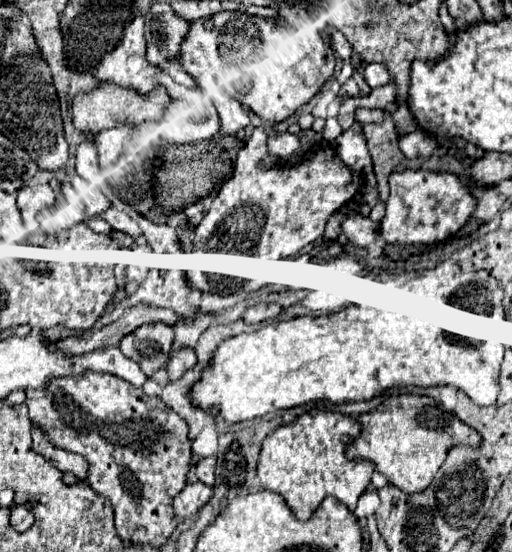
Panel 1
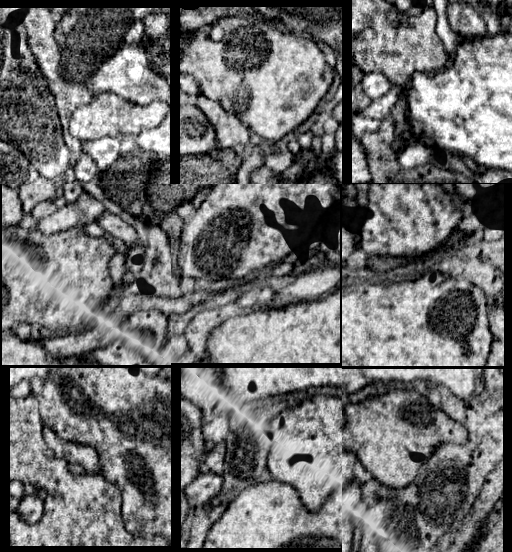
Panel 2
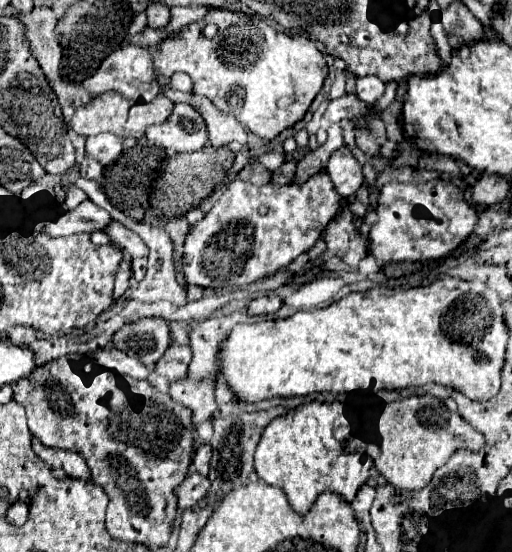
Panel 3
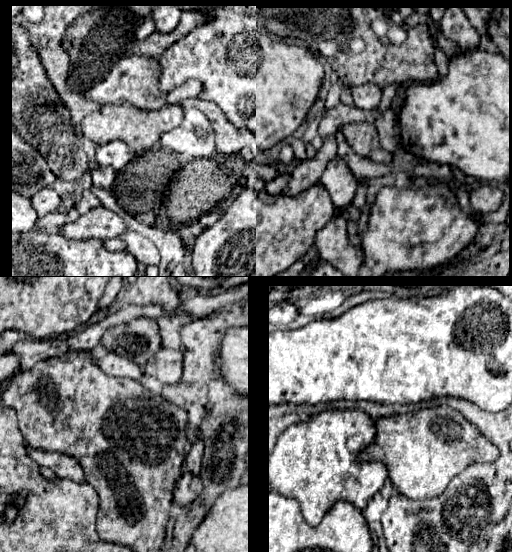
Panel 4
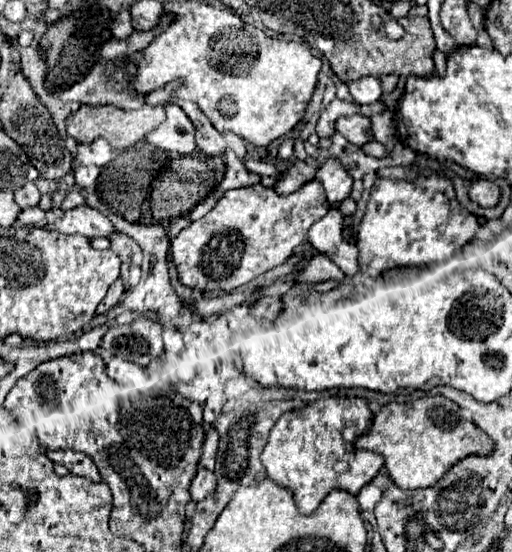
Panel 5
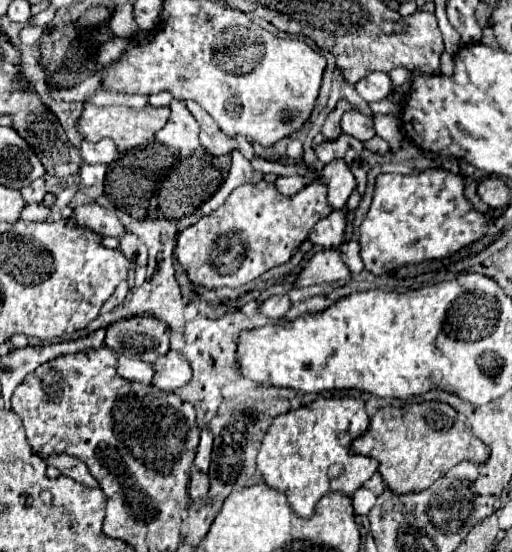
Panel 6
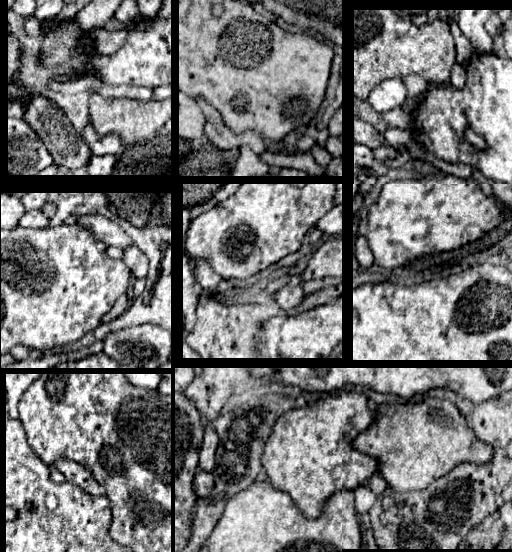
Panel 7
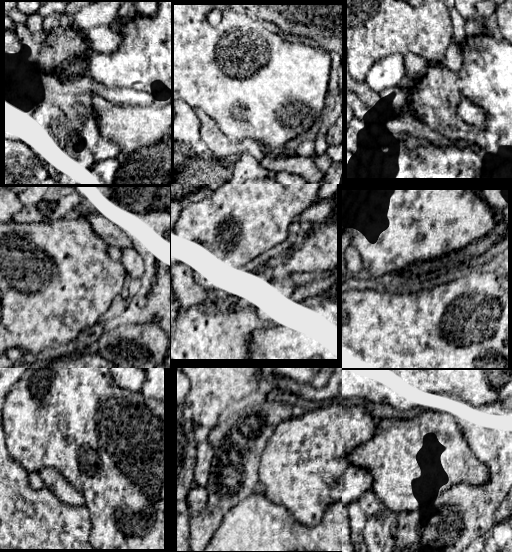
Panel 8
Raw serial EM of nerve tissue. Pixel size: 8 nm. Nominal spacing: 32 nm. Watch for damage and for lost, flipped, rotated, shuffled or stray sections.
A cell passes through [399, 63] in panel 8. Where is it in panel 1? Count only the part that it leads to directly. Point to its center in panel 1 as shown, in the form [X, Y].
[376, 75]

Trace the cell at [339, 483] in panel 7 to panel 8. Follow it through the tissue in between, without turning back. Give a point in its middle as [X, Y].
[310, 463]

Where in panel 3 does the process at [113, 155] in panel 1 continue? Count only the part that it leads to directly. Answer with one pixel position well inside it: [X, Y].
[106, 148]

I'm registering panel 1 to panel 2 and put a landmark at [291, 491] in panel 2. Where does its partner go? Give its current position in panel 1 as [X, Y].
[282, 501]

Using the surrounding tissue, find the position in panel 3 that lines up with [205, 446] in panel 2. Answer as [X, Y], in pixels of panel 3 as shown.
[192, 448]

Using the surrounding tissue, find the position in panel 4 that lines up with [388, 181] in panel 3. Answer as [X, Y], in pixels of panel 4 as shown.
[384, 189]

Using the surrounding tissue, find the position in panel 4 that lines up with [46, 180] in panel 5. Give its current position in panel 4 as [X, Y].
[63, 182]

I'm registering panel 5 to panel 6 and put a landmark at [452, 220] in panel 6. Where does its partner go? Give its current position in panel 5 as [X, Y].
[446, 223]

